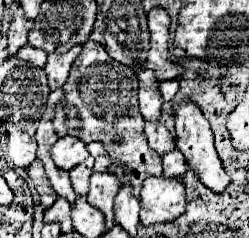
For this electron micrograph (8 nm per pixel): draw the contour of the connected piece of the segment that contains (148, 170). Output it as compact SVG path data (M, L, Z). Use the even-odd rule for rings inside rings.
M87 41L77 57L77 61L71 67L69 79L63 85L65 101L77 109L77 115L83 123L81 129L69 129L67 127L67 113L65 109L55 109L55 131L59 137L63 135L77 135L83 143L101 141L107 145L107 153L113 157L113 165L109 167L111 173L123 177L121 165L125 165L131 173L131 185L133 193L141 191L141 185L145 177L149 175L163 175L161 169L161 157L153 153L153 149L147 143L147 137L143 133L145 119L141 117L139 103L137 103L137 77L135 71L121 65L119 61L113 61L103 45Z

